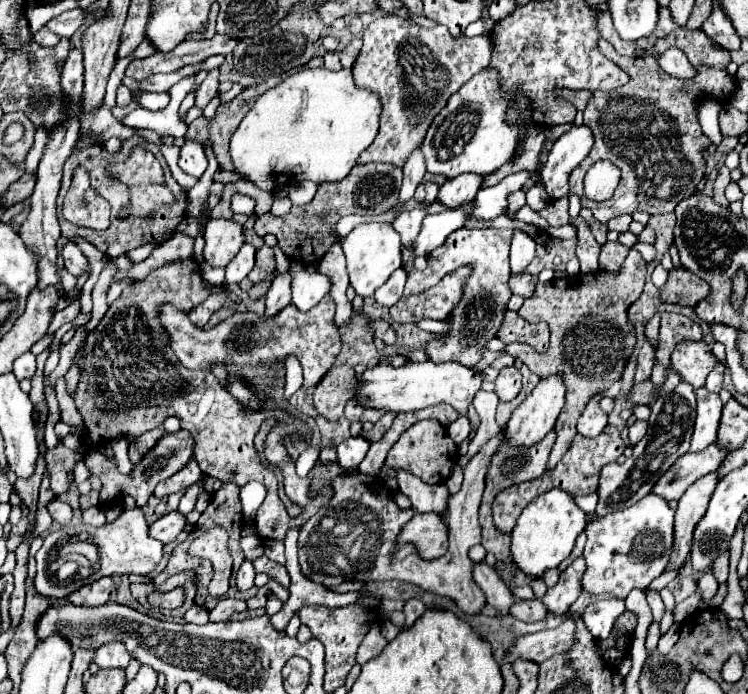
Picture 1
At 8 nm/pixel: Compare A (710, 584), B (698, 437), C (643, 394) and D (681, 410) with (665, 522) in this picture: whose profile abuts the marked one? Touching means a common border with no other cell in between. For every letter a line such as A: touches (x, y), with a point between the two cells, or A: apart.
A: apart
B: apart
C: apart
D: touches (622, 508)

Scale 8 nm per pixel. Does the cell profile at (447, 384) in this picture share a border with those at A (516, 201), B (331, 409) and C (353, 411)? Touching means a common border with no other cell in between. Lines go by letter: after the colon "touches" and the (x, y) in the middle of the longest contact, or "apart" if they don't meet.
A: apart
B: touches (352, 389)
C: touches (358, 404)

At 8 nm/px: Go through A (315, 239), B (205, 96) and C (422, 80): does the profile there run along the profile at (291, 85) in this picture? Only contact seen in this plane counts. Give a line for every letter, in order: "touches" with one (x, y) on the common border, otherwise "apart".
A: touches (341, 178)
B: apart
C: touches (380, 111)

